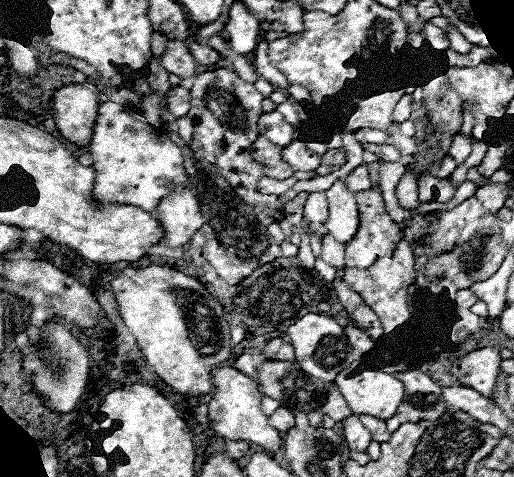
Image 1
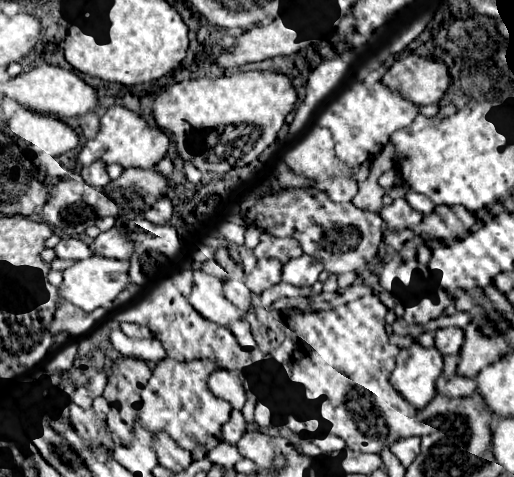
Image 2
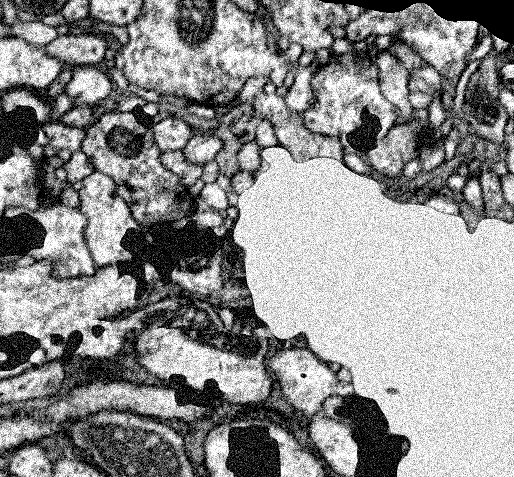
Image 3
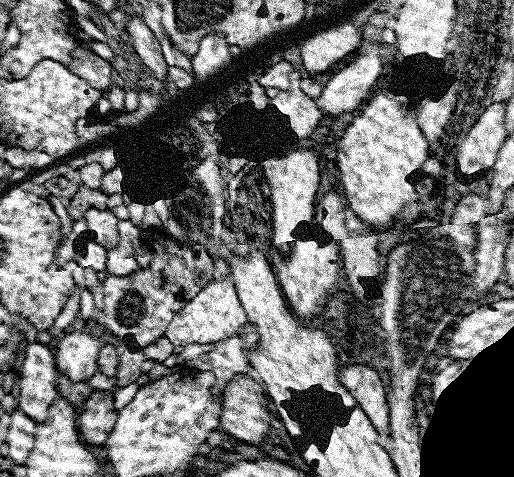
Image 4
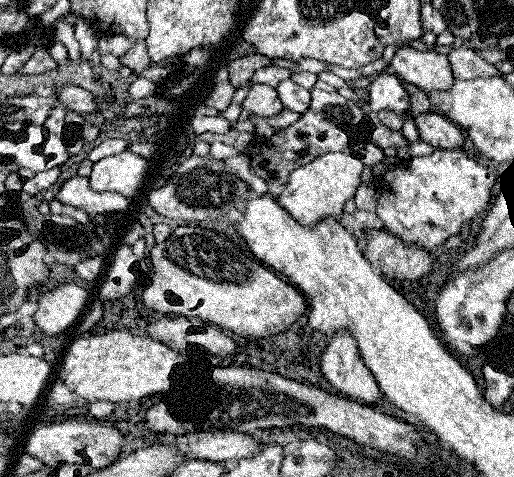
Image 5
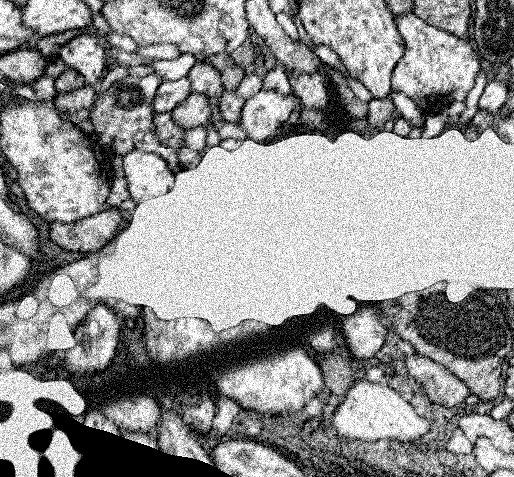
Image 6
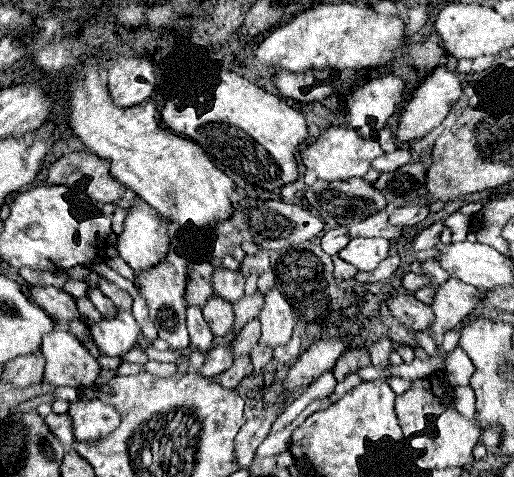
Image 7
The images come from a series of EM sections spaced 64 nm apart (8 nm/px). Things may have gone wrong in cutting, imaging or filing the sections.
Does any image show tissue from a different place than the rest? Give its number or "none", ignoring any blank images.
none

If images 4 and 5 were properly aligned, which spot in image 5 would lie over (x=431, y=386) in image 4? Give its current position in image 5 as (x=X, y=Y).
(x=323, y=441)

